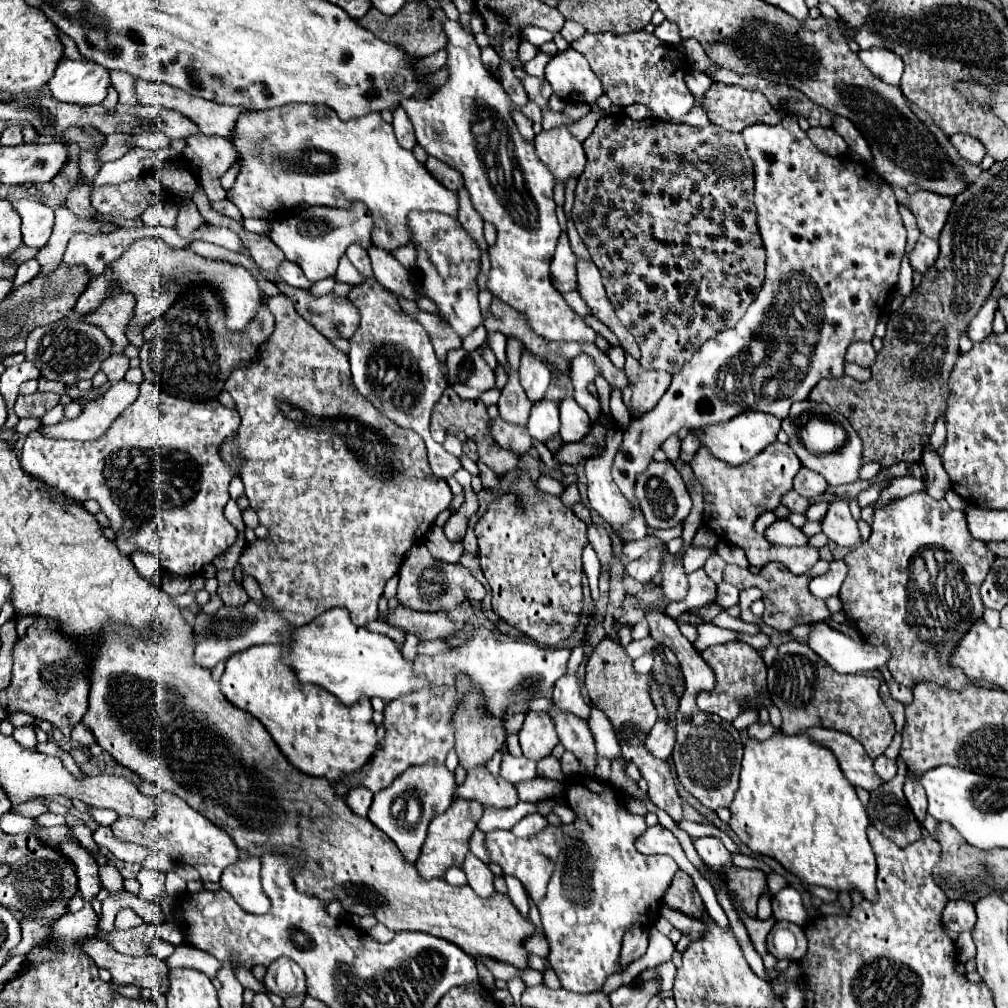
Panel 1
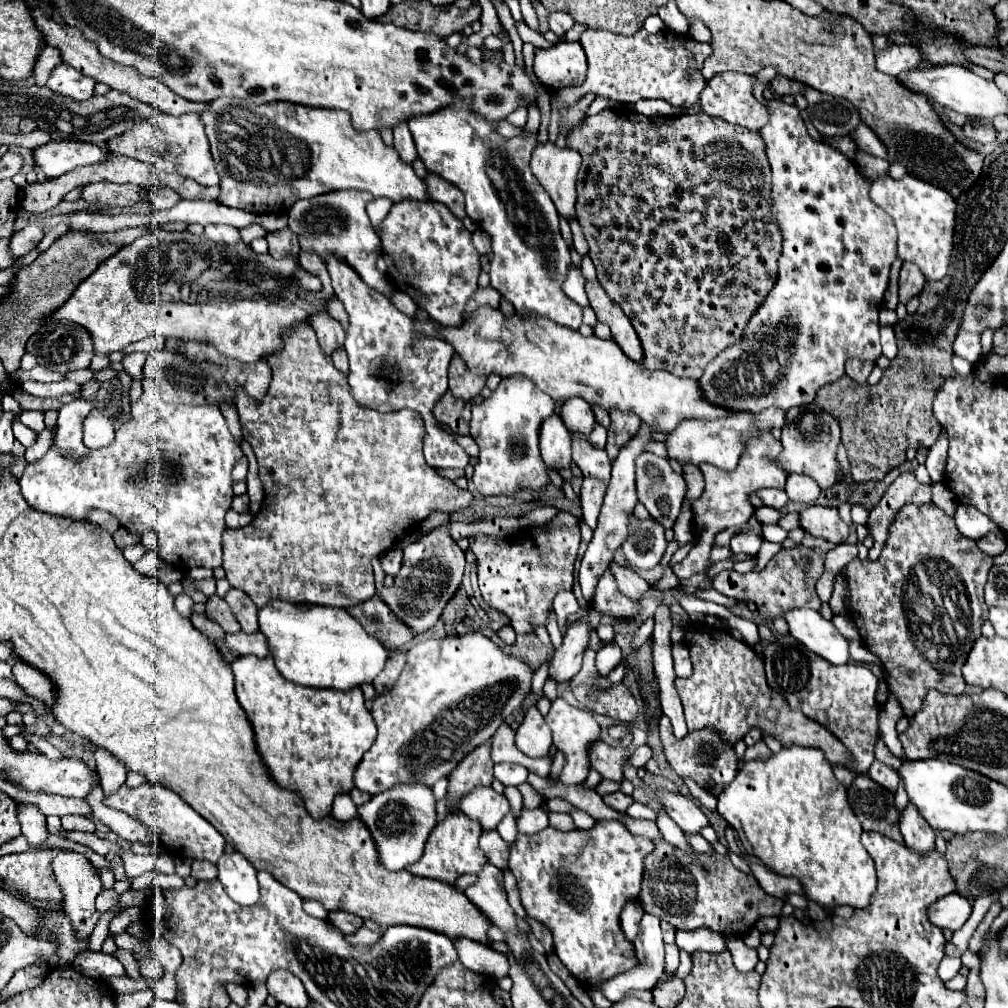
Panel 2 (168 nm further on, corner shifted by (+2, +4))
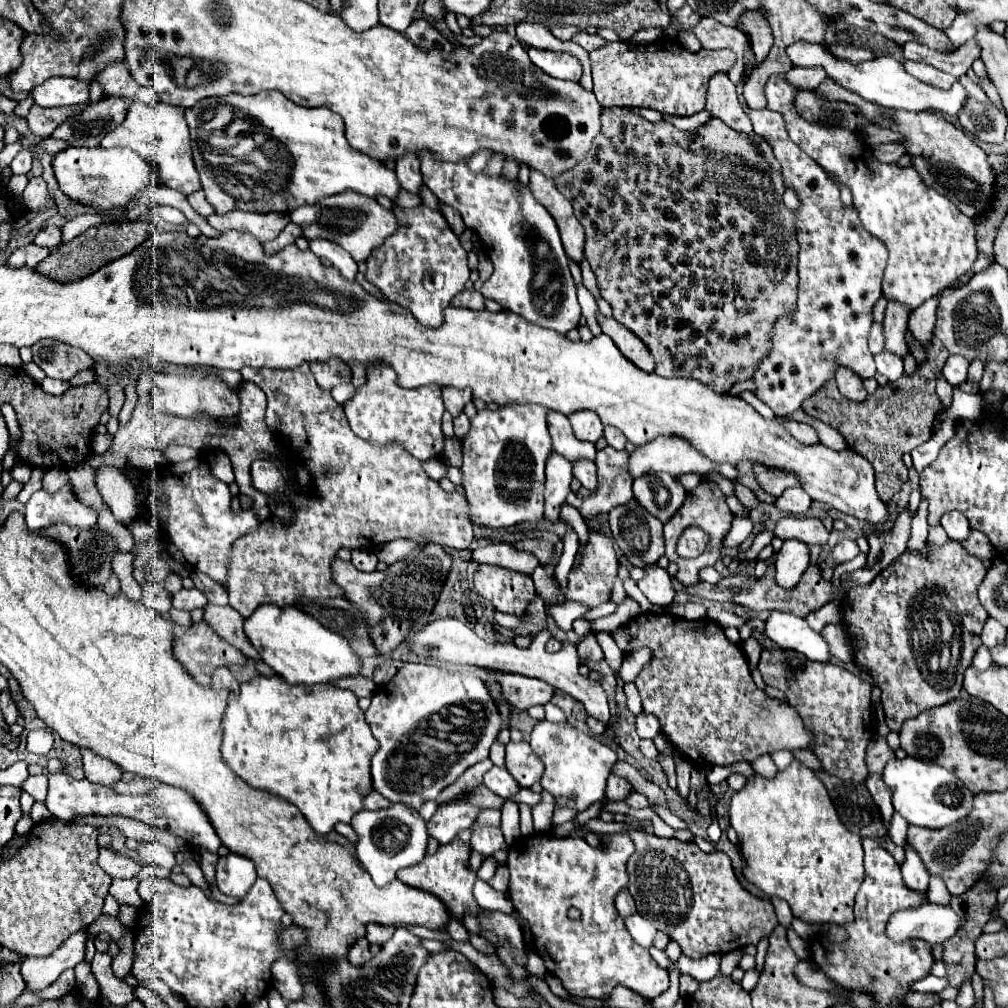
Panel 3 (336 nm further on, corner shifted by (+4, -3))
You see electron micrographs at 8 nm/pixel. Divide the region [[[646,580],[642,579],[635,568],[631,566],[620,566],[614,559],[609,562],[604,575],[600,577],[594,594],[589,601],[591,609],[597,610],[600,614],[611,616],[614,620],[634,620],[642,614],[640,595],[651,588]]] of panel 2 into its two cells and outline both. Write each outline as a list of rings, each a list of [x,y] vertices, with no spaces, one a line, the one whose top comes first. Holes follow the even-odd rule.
[[[614,559],[609,562],[608,571],[611,577],[615,579],[615,584],[618,586],[618,591],[631,600],[640,600],[640,595],[651,588],[646,580],[642,579],[635,568],[631,566],[620,566],[616,564]]]
[[[606,569],[600,577],[594,594],[589,601],[591,609],[600,614],[611,616],[614,620],[634,620],[642,614],[640,600],[631,600],[618,591],[615,579],[611,577],[610,571]]]

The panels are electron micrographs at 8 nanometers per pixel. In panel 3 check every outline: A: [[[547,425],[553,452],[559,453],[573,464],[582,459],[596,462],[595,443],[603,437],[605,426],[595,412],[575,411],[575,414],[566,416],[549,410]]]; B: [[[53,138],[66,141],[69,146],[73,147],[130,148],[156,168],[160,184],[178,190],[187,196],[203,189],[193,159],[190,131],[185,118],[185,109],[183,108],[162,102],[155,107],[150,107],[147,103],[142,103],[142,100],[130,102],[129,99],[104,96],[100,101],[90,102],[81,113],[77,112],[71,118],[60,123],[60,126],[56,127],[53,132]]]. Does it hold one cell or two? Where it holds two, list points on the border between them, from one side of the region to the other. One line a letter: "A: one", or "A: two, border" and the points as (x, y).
A: two, border (567, 415), (573, 433), (581, 440), (594, 443)
B: two, border (132, 102), (124, 118), (99, 142), (100, 145)

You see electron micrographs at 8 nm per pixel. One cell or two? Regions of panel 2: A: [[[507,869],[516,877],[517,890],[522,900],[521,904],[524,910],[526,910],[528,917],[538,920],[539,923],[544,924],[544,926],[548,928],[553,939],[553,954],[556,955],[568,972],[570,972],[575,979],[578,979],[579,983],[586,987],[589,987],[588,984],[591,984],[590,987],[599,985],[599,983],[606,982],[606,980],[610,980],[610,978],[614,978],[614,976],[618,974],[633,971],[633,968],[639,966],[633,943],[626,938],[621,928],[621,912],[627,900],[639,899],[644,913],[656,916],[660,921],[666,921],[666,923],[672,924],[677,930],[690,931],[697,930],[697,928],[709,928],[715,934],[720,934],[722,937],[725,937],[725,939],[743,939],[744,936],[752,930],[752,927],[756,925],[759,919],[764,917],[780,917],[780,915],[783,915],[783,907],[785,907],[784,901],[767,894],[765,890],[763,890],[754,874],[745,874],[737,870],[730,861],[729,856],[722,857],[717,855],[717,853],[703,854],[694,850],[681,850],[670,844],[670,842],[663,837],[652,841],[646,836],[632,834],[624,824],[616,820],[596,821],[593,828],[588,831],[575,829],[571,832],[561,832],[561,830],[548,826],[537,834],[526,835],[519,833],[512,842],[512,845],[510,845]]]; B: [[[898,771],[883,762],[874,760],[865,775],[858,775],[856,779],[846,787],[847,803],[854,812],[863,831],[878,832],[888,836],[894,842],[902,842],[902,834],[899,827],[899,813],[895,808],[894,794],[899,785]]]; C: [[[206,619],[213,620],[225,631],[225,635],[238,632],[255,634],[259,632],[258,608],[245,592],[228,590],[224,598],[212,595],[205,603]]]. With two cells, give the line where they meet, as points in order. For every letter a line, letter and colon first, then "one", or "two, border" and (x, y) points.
A: two, border (653, 841), (653, 848), (642, 859), (643, 872), (638, 898)
B: two, border (865, 774), (879, 784), (893, 794)
C: two, border (224, 598), (224, 603), (229, 608), (241, 630)

